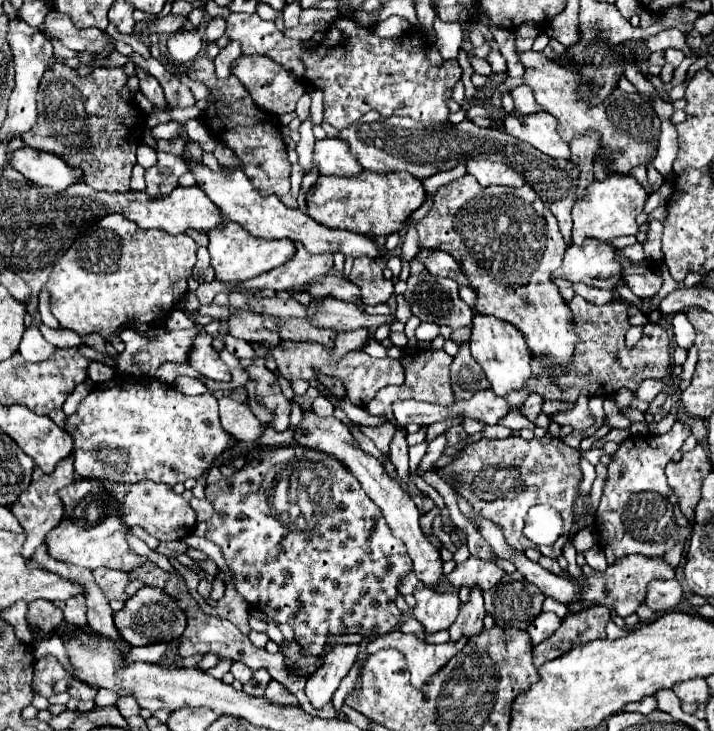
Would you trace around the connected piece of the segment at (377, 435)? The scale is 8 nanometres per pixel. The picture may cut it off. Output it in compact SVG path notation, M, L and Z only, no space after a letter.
M386 421L380 427L360 427L360 431L364 431L382 453L388 453L388 445L394 435L394 425L390 421Z

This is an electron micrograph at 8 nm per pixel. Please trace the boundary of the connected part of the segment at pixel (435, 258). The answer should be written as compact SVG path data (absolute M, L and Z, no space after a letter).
M420 249L414 257L416 261L420 261L432 275L438 277L450 277L460 285L468 285L468 279L464 275L464 271L460 269L460 265L446 253L446 251L434 251L434 249Z

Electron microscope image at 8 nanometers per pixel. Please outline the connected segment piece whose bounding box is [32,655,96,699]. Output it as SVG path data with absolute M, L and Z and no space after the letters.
M52 655L34 663L32 689L34 693L44 695L44 697L50 697L54 693L64 693L64 691L74 699L94 699L96 697L94 687L88 687L86 683L80 683L78 679L68 675L68 671L64 671L60 661Z

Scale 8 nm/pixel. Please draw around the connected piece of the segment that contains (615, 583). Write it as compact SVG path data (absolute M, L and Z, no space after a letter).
M630 555L630 557L624 557L622 561L618 561L616 565L610 565L604 573L600 571L594 571L590 569L588 565L582 567L582 575L584 579L590 583L588 589L582 587L582 583L578 581L580 589L582 589L582 603L574 603L570 605L570 611L580 611L580 609L586 609L586 607L592 607L592 605L604 605L604 607L610 607L610 609L616 609L616 613L620 617L628 617L632 615L638 605L644 601L646 597L646 587L652 579L674 579L676 577L676 569L672 565L668 565L664 561L664 557L658 557L658 559L650 559L646 555Z

